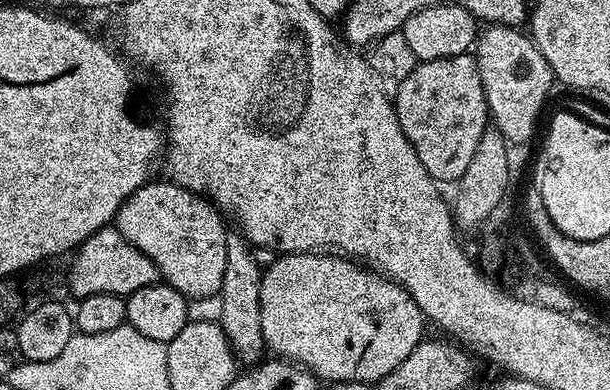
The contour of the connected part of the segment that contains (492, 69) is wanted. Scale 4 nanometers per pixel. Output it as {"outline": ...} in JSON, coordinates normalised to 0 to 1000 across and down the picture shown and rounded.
{"outline":[[[808,67],[785,79],[777,146],[790,205],[805,321],[834,369],[866,364],[879,344],[879,310],[892,282],[892,259],[908,223],[902,164],[882,133],[864,85],[844,67]]]}

